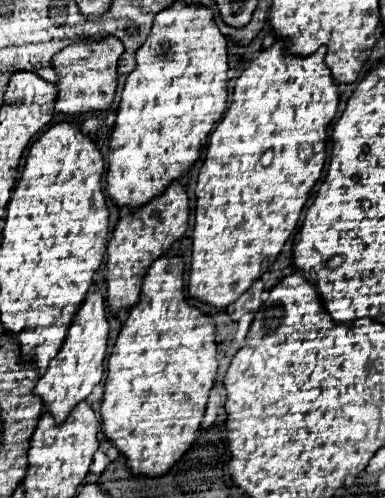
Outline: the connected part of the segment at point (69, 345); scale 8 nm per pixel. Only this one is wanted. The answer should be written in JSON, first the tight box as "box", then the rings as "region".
{"box":[34,290,108,422],"region":[[[92,290],[82,306],[78,308],[66,340],[56,354],[54,360],[50,360],[48,370],[44,376],[40,376],[34,394],[42,398],[46,404],[46,410],[54,416],[56,422],[62,422],[72,408],[86,400],[86,396],[92,392],[92,388],[102,380],[104,374],[104,358],[106,358],[106,342],[108,340],[108,320],[106,320],[106,302],[102,298],[100,290]]]}

